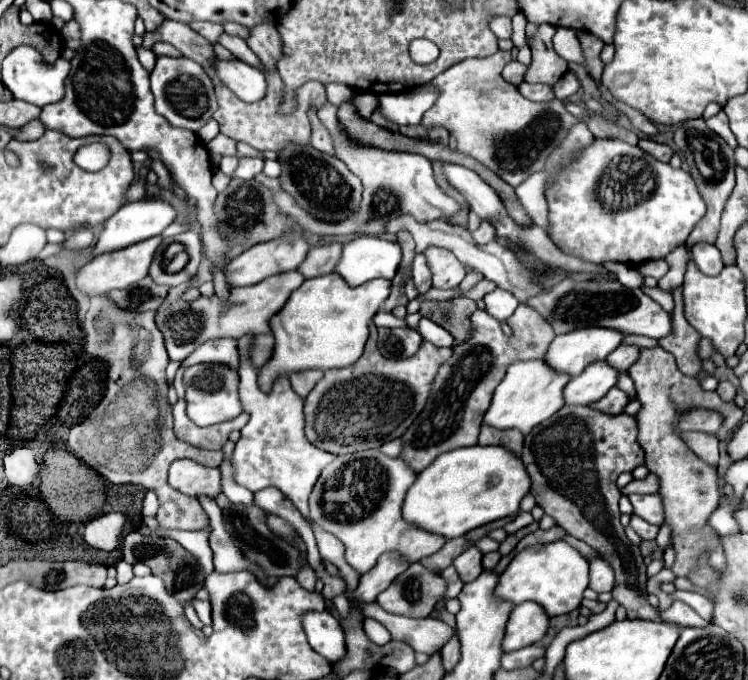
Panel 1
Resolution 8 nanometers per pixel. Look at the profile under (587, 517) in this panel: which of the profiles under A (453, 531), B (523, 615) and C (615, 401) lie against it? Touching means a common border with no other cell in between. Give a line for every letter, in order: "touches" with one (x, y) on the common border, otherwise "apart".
A: touches (527, 472)
B: apart
C: touches (603, 411)

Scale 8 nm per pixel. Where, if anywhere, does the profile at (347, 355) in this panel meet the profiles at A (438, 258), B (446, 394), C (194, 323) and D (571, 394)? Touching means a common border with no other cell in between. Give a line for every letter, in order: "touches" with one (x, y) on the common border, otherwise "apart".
A: apart
B: apart
C: touches (284, 304)
D: apart

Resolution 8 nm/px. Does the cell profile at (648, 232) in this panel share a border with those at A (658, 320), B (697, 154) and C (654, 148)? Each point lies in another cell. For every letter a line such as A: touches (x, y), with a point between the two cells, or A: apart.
A: apart
B: touches (702, 199)
C: touches (651, 155)

